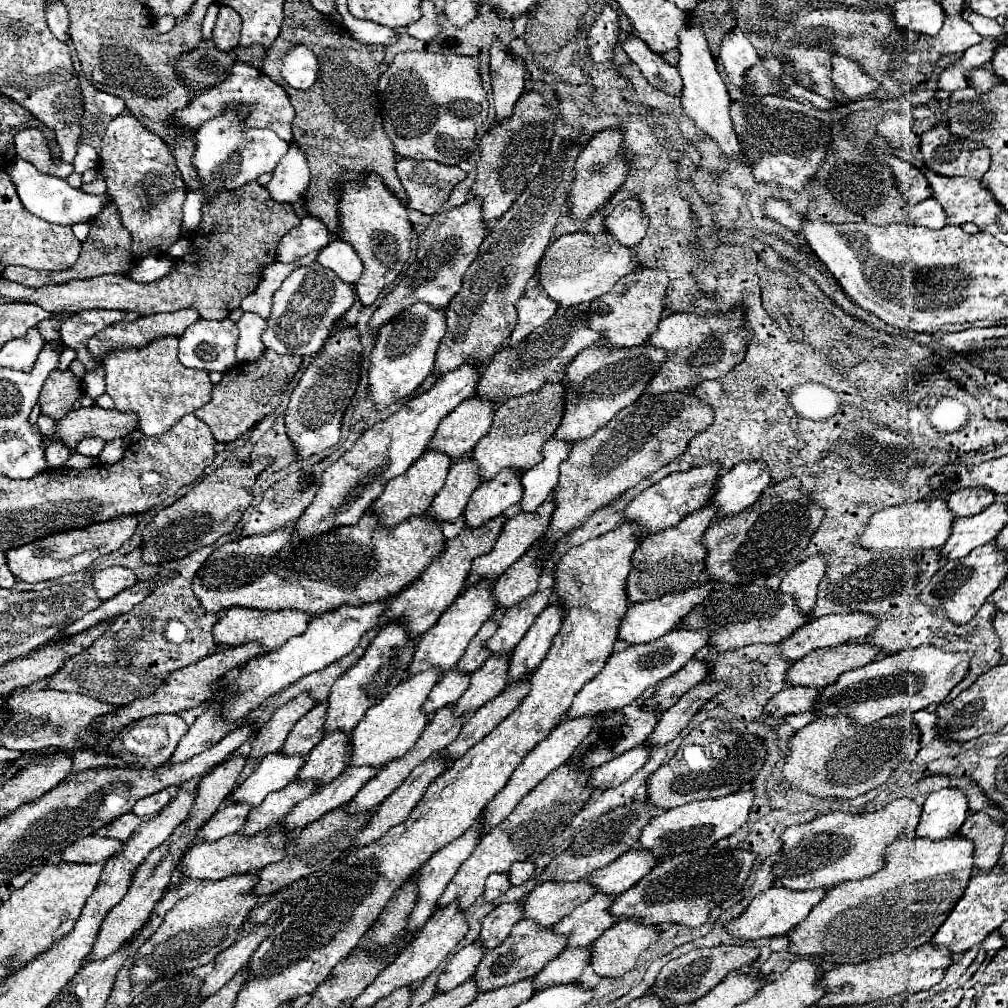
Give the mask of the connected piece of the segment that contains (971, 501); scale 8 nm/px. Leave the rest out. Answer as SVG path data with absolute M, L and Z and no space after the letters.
M966 487L964 491L952 491L946 501L956 517L968 517L986 509L994 497L994 491L988 491L986 487Z

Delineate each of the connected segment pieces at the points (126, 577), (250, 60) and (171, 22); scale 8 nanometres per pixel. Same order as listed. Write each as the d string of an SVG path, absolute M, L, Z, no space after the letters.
M108 567L94 575L94 589L102 601L108 601L126 587L132 587L134 583L136 575L126 567Z
M238 45L238 47L234 49L234 53L236 53L236 57L238 57L242 63L260 69L260 63L262 63L262 59L264 59L264 55L266 55L266 49L264 49L262 45L252 45L252 47L240 47L240 45Z
M166 15L161 18L157 18L154 21L153 28L159 34L164 34L169 32L175 25L175 19L172 15Z

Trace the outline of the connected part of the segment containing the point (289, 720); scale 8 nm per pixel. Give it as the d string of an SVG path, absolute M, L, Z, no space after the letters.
M300 695L292 701L288 701L284 707L276 709L272 719L256 733L256 737L252 739L252 751L248 755L248 761L240 773L240 779L236 781L236 787L238 783L244 779L248 779L252 775L252 771L258 767L258 763L268 755L268 753L274 753L274 751L280 751L288 733L292 731L292 727L296 725L296 721L308 713L316 703L308 697L308 695Z

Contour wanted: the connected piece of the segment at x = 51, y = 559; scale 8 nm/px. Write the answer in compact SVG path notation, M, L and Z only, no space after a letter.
M128 515L128 517L118 517L106 523L96 523L84 529L72 529L72 531L64 531L64 533L56 533L56 535L48 535L44 539L36 539L28 545L10 549L6 553L8 559L8 567L10 571L26 583L40 583L40 581L48 581L48 579L58 579L66 573L76 573L86 569L94 559L108 555L112 551L118 551L124 541L128 541L134 531L136 531L136 515Z

